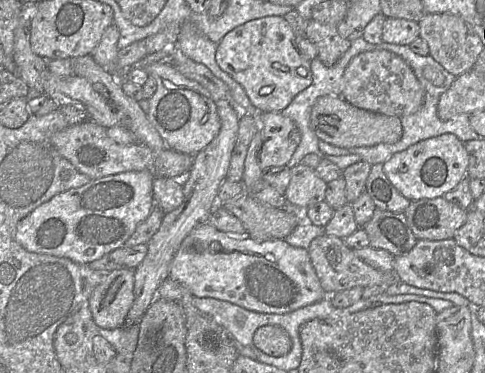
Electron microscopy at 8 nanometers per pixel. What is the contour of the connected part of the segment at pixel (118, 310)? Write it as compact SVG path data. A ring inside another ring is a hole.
M118 268L109 271L93 290L89 306L94 322L104 329L125 325L134 302L135 271Z

